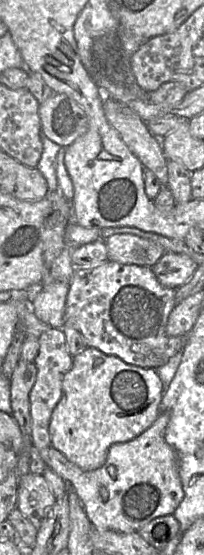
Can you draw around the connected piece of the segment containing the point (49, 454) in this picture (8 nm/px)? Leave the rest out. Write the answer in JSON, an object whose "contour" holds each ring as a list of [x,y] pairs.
{"contour":[[[161,411],[154,423],[136,438],[111,445],[103,466],[84,471],[52,446],[35,450],[46,467],[61,476],[77,493],[94,528],[134,533],[151,520],[171,515],[184,498],[177,452],[165,441],[169,415]]]}

